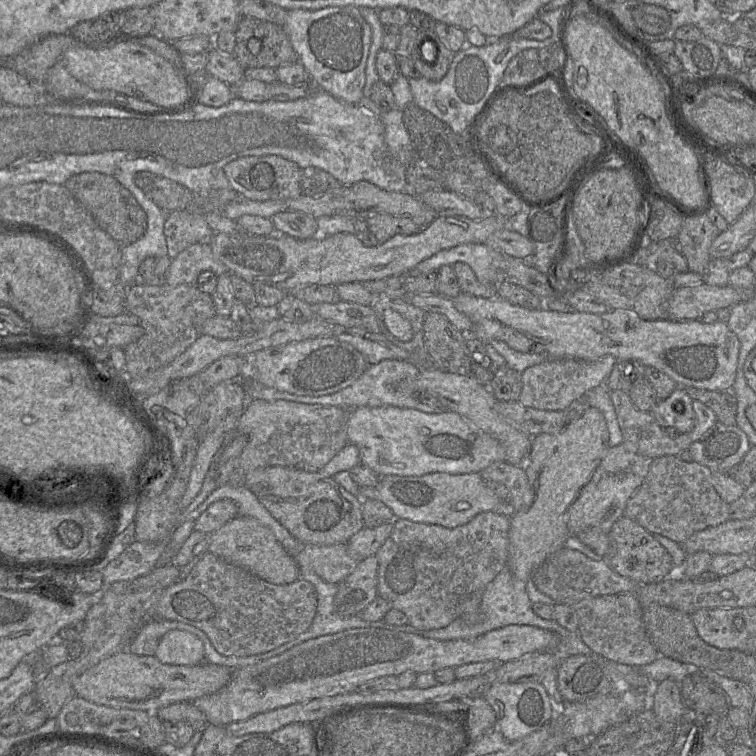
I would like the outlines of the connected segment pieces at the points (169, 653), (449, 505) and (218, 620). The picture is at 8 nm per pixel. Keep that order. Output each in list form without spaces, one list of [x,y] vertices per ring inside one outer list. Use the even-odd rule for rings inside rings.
[[[179,629],[163,635],[154,656],[171,665],[196,666],[205,662],[203,642],[196,635]]]
[[[444,472],[429,473],[422,476],[380,476],[375,486],[360,487],[362,499],[380,500],[388,506],[396,519],[408,519],[414,522],[435,524],[446,528],[456,528],[468,523],[480,513],[497,511],[500,499],[485,485],[480,473],[449,474]]]
[[[207,552],[186,579],[168,586],[149,620],[172,620],[202,630],[224,656],[251,656],[295,639],[312,624],[317,611],[314,585],[303,579],[277,585]]]

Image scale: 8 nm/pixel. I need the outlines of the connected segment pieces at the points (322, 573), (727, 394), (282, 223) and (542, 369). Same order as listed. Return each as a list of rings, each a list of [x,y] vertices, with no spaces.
[[[303,543],[302,550],[294,556],[300,568],[309,568],[324,581],[339,584],[358,565],[347,549],[347,543],[318,546]]]
[[[682,387],[692,400],[698,400],[709,407],[716,415],[718,422],[725,425],[736,425],[738,403],[732,390],[709,391],[695,387]]]
[[[278,212],[271,218],[271,221],[275,232],[297,239],[308,239],[318,235],[317,219],[304,212]]]
[[[605,355],[596,360],[548,359],[522,372],[522,390],[518,402],[523,406],[539,410],[565,410],[589,390],[605,386],[606,379],[617,362],[618,360],[612,355]]]

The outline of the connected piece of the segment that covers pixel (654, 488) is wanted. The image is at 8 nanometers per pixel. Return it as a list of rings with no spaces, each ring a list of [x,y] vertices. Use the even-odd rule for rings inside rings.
[[[663,456],[652,460],[646,479],[626,504],[624,517],[681,545],[694,533],[728,521],[729,507],[714,488],[708,467]]]

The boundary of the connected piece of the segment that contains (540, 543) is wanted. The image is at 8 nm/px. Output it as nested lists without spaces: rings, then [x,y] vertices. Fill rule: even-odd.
[[[589,407],[563,430],[556,433],[542,433],[532,437],[529,459],[524,465],[532,491],[532,502],[526,508],[515,512],[509,519],[509,554],[508,567],[521,581],[527,582],[533,571],[546,558],[564,546],[569,536],[566,525],[568,508],[578,496],[580,490],[588,483],[591,476],[605,457],[609,449],[609,431],[603,413]]]

